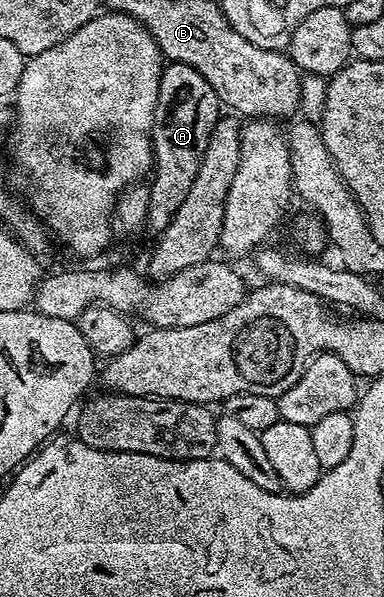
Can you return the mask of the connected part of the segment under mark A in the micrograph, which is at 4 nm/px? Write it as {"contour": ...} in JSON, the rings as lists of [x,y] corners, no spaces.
{"contour":[[[180,62],[164,65],[157,92],[155,122],[151,126],[153,177],[149,182],[151,199],[147,226],[155,232],[161,232],[171,223],[171,217],[177,208],[181,208],[185,196],[189,196],[189,188],[193,188],[193,180],[197,180],[197,172],[205,156],[209,132],[213,132],[220,116],[220,100],[213,88],[209,88],[209,80],[205,80],[197,68],[189,68],[189,64]]]}

